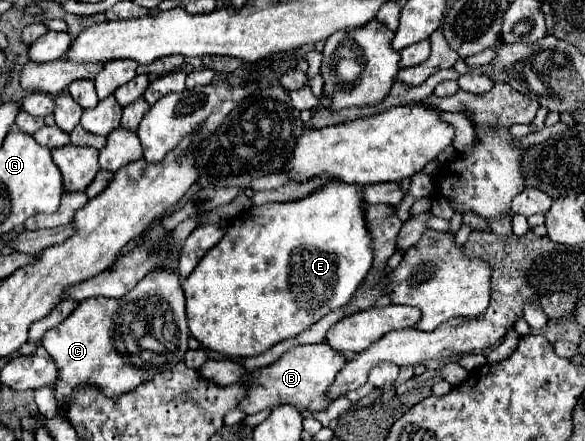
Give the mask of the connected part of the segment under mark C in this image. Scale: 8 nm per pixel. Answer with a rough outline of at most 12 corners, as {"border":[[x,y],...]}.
{"border":[[153,270],[47,330],[59,416],[121,396],[187,352],[185,296]]}

